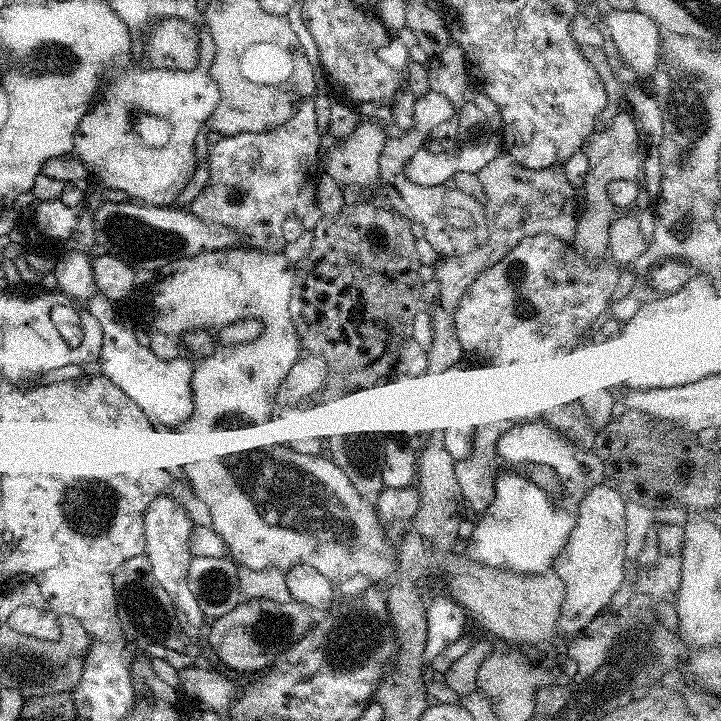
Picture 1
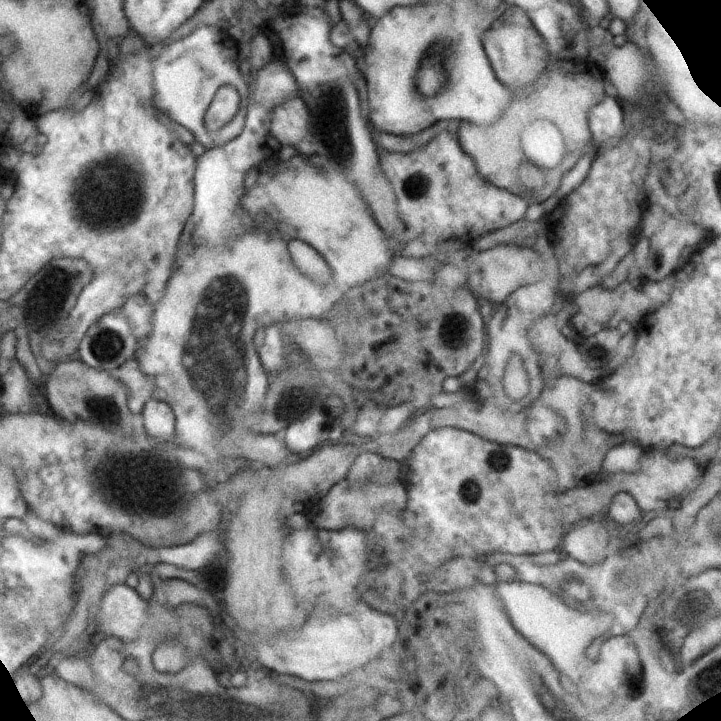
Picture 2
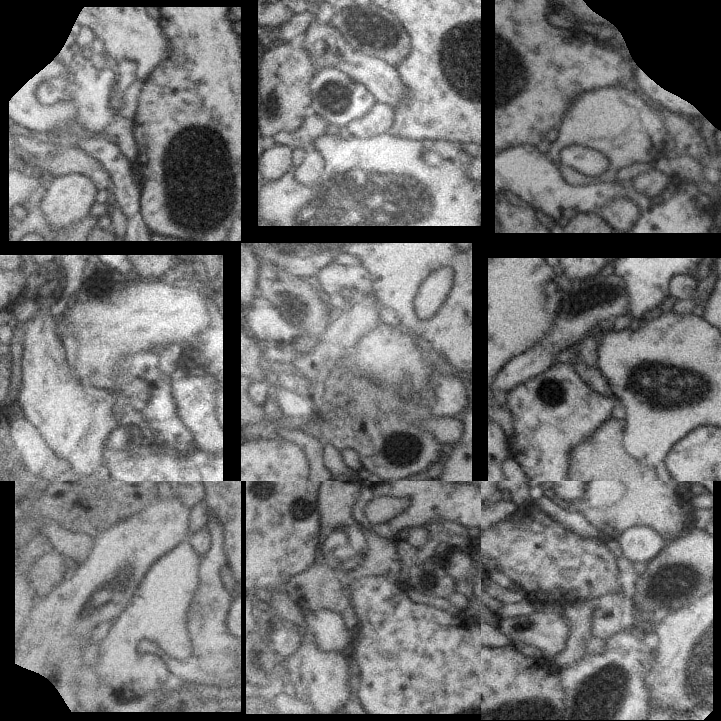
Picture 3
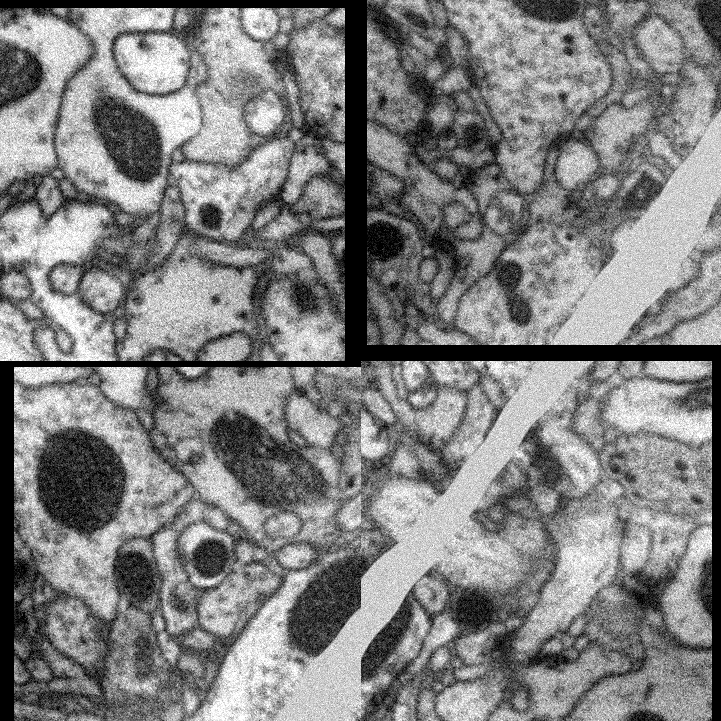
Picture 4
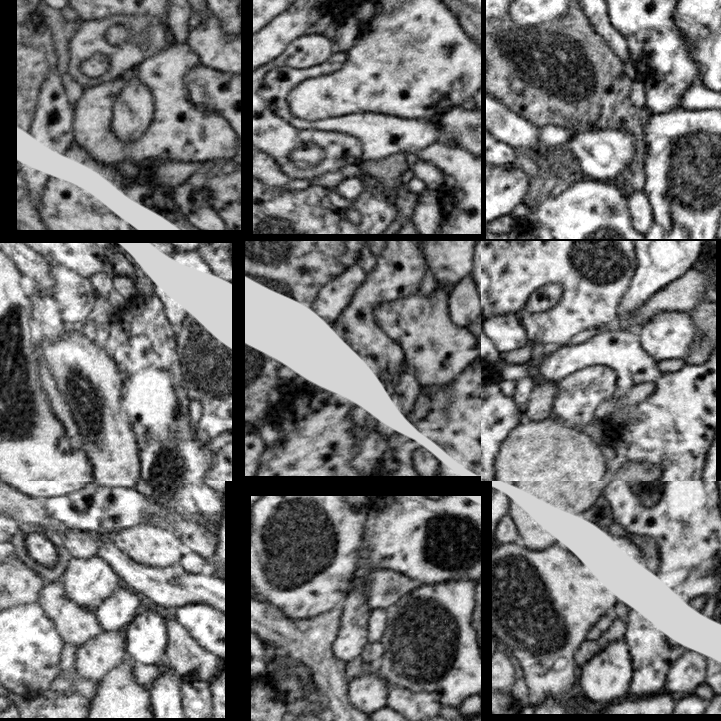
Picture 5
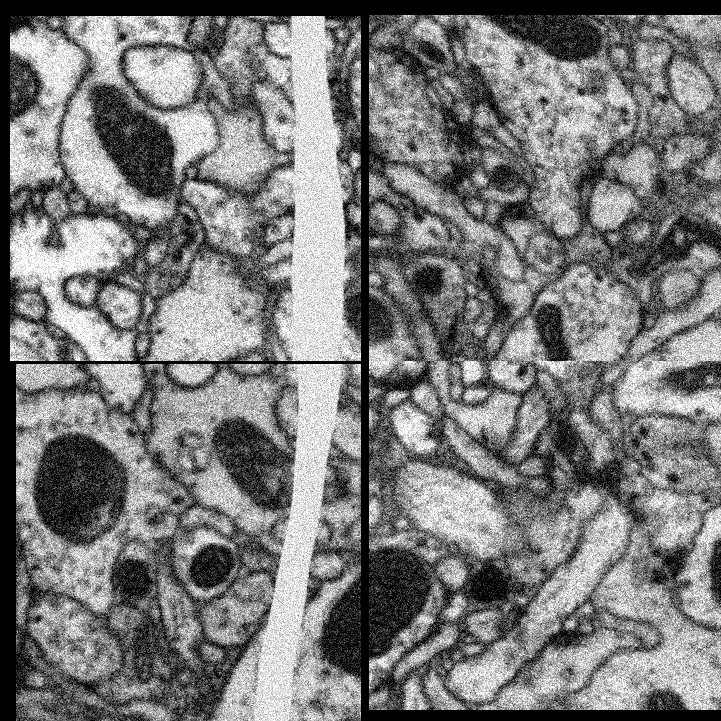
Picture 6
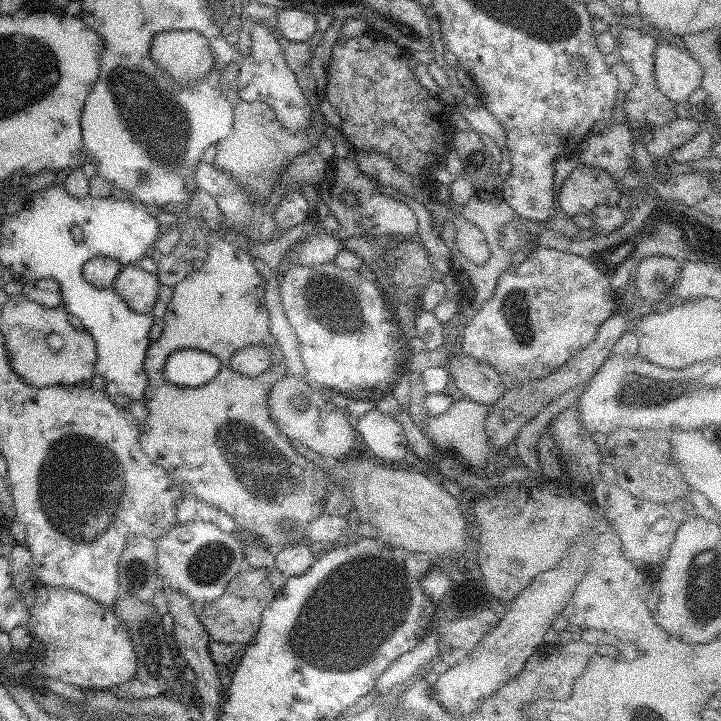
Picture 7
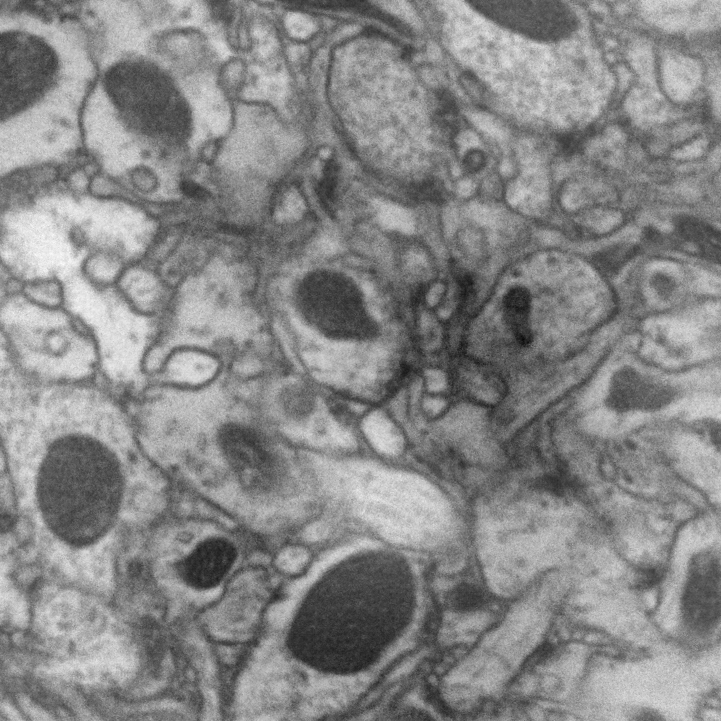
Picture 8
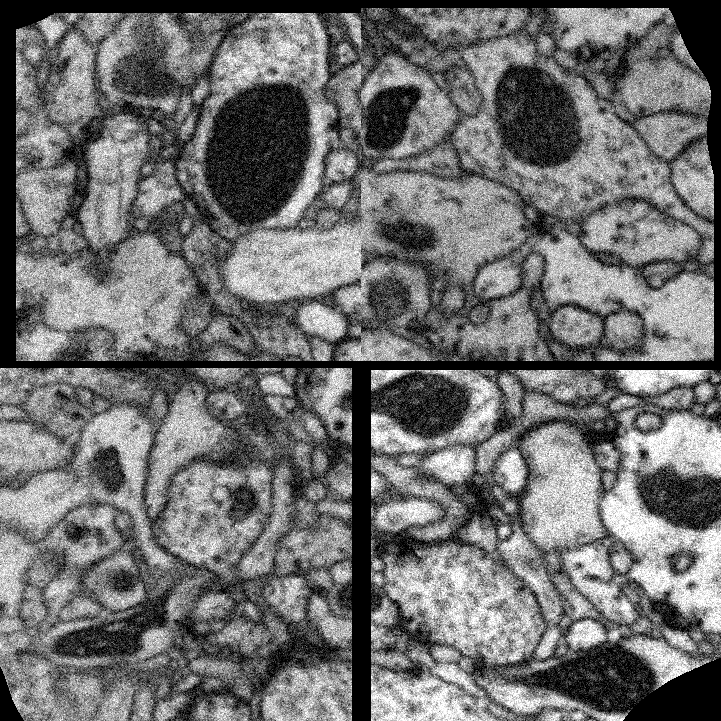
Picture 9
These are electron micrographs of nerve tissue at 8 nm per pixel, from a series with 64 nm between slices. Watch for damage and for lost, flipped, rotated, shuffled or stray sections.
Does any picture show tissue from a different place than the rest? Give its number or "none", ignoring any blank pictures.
5

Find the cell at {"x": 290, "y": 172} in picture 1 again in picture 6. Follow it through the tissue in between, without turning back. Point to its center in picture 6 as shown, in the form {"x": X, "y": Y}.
{"x": 231, "y": 222}

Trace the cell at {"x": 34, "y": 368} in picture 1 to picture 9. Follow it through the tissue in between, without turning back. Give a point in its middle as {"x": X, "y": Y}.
{"x": 658, "y": 237}

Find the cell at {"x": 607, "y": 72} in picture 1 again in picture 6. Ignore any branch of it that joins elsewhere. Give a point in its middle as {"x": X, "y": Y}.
{"x": 642, "y": 95}

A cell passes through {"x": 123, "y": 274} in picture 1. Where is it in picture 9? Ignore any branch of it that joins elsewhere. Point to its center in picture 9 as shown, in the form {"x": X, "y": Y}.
{"x": 571, "y": 325}

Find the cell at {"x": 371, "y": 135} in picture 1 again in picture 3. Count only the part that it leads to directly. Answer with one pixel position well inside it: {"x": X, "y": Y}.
{"x": 466, "y": 472}

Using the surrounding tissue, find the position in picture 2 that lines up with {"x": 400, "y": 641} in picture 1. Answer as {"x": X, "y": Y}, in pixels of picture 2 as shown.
{"x": 165, "y": 524}

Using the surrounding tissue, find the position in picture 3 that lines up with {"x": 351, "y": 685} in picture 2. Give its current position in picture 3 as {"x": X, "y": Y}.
{"x": 25, "y": 441}

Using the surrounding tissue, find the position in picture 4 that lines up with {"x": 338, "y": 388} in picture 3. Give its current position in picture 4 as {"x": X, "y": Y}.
{"x": 384, "y": 329}

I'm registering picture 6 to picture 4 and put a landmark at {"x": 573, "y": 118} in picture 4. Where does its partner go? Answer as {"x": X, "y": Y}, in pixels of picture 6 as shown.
{"x": 602, "y": 159}

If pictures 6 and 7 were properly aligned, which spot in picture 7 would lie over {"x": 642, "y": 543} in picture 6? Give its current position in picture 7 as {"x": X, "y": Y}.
{"x": 619, "y": 554}

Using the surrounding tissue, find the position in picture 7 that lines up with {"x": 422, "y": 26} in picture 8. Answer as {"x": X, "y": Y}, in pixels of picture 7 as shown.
{"x": 422, "y": 26}

